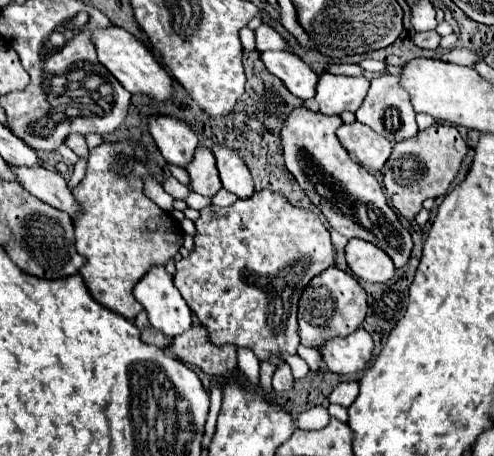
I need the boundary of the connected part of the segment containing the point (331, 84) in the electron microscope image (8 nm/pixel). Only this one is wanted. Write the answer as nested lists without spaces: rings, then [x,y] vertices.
[[[324,72],[316,86],[316,102],[322,114],[356,112],[368,94],[370,82],[364,76],[334,76]]]

